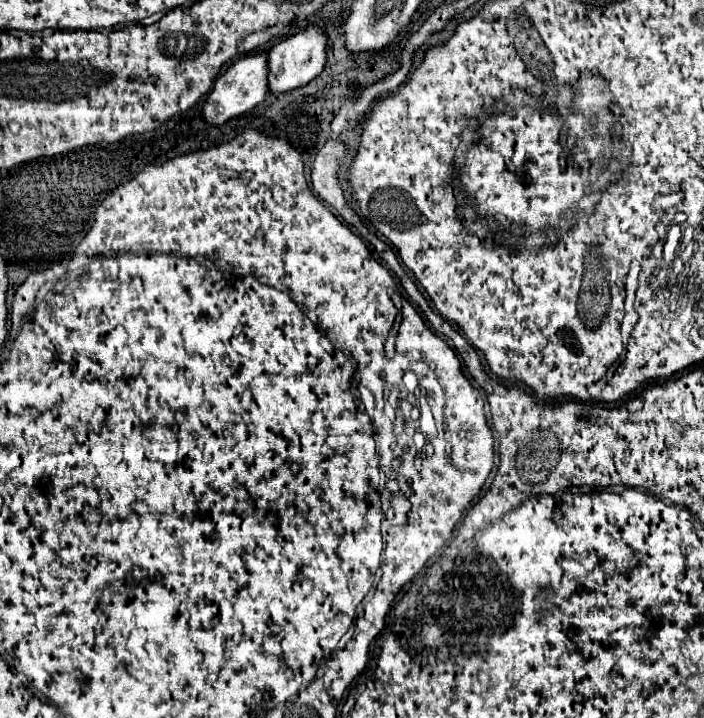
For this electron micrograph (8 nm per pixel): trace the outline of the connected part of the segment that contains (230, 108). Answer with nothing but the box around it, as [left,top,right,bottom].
[201,53,267,127]

